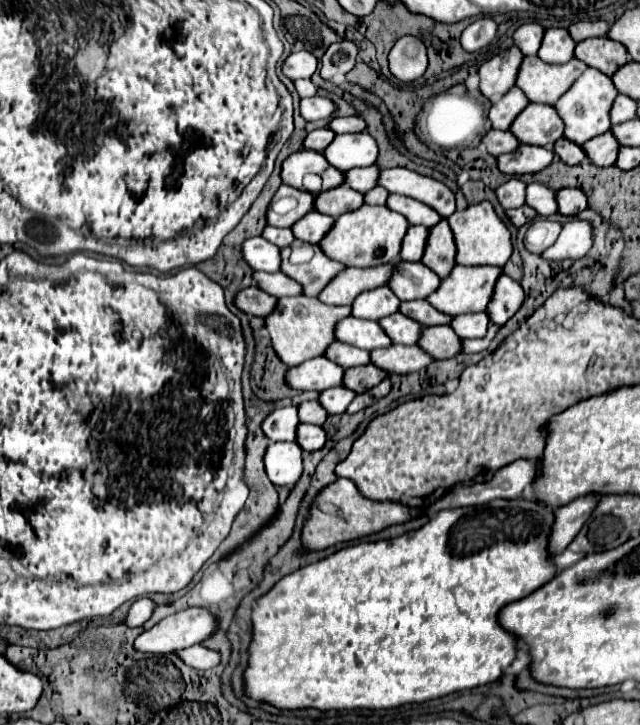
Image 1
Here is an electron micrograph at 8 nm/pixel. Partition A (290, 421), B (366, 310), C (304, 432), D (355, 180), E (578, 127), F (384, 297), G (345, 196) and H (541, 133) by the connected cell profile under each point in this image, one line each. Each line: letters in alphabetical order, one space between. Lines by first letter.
A
B F
C
D
E
G
H

